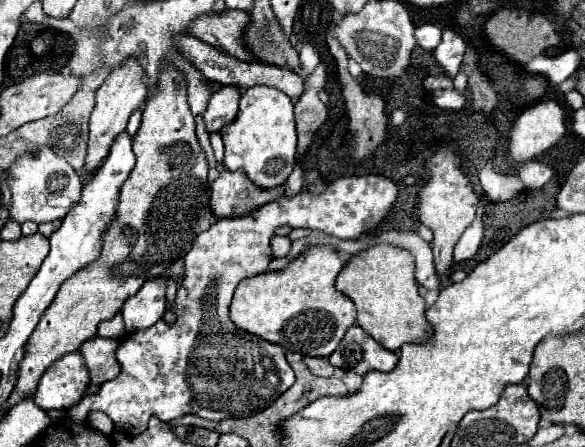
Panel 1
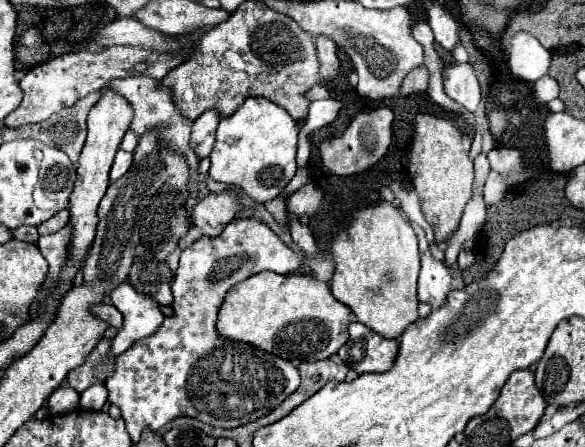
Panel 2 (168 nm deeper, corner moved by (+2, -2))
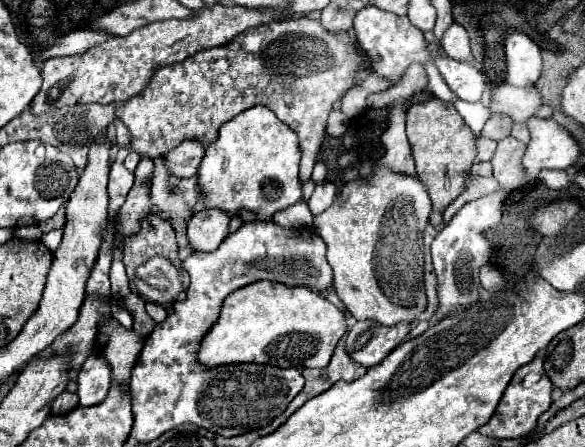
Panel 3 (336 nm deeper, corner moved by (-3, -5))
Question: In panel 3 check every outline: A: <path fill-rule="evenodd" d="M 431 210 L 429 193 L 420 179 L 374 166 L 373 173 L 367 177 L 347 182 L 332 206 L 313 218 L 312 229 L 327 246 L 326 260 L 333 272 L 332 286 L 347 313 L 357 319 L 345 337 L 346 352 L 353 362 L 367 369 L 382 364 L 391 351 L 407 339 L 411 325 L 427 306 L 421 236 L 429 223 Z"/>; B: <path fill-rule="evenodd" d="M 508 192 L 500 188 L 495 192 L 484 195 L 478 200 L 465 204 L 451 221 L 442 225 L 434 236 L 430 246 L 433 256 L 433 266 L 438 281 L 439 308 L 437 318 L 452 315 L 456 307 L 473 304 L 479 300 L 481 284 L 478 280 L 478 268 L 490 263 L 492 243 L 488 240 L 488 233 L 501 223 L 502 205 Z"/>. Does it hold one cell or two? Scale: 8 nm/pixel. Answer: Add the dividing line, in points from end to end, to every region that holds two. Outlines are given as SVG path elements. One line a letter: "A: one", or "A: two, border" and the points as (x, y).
A: two, border (357, 321), (372, 319), (384, 325), (393, 325), (399, 322), (409, 322), (411, 324)
B: one

